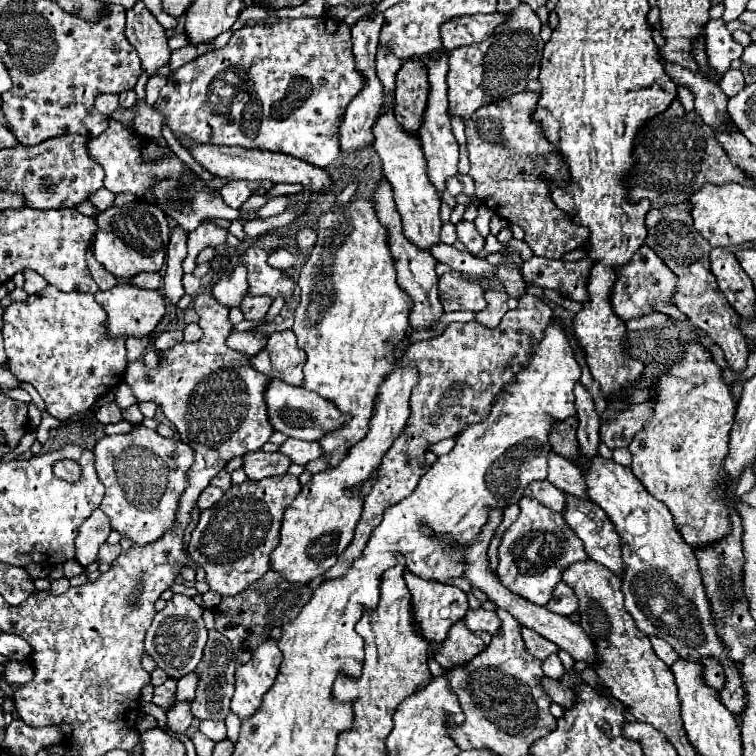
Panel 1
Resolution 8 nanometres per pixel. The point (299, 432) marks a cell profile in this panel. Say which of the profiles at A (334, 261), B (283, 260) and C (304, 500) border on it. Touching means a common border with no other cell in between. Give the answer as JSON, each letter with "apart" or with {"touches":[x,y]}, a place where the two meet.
{"A":{"touches":[333,405]},"B":"apart","C":"apart"}

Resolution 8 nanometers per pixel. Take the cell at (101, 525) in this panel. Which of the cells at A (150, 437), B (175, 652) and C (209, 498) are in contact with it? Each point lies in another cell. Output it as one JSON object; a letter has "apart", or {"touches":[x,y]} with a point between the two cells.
{"A":{"touches":[107,517]},"B":"apart","C":"apart"}

